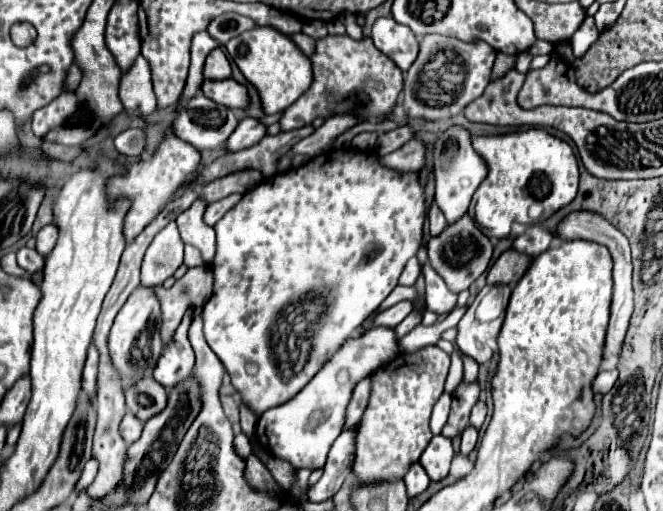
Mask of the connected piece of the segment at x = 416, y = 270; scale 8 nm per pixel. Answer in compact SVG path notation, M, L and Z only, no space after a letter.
M414 256L414 258L408 260L408 264L406 264L406 268L404 268L402 276L400 276L400 286L414 286L418 276L420 276L420 262Z

